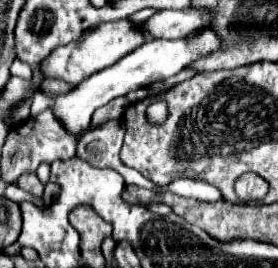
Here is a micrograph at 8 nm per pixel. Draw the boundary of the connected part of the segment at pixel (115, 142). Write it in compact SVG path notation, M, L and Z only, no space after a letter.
M111 120L107 126L95 128L79 138L77 156L83 160L93 160L93 166L97 166L97 168L117 170L123 176L125 184L137 184L137 186L151 188L151 190L157 188L155 184L145 180L137 170L127 168L121 162L121 158L119 158L121 142L123 142L123 122Z

